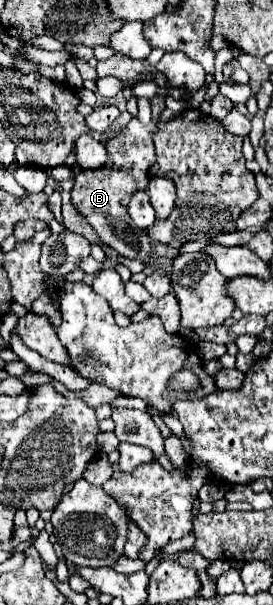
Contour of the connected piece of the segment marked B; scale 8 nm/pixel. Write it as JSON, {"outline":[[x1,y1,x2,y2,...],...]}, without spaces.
{"outline":[[133,119,125,133,119,137,113,137,105,141,107,147,107,163,105,167,99,167,99,171,79,171,73,177,73,189,71,189,71,203,75,209,87,219,87,223,97,231,101,241,121,253,129,259,139,259,147,263,147,255,151,251,149,237,145,237,143,231,135,229,127,209,123,207,121,199,127,195,133,195,135,191,143,191,147,187,147,173,151,165,155,163,155,151,153,151,153,125,141,125,137,119]]}

